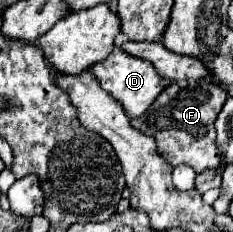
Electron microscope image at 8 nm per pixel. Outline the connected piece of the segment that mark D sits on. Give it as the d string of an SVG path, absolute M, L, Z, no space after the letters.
M114 48L112 54L100 62L100 64L94 64L92 66L92 72L94 76L98 78L100 86L114 98L118 100L122 106L124 106L124 112L128 118L136 118L136 116L142 116L150 106L152 102L160 96L160 92L168 86L168 80L164 76L160 76L156 72L156 68L148 62L148 60L142 60L142 58L134 58L130 56L128 52L124 52L122 48Z

